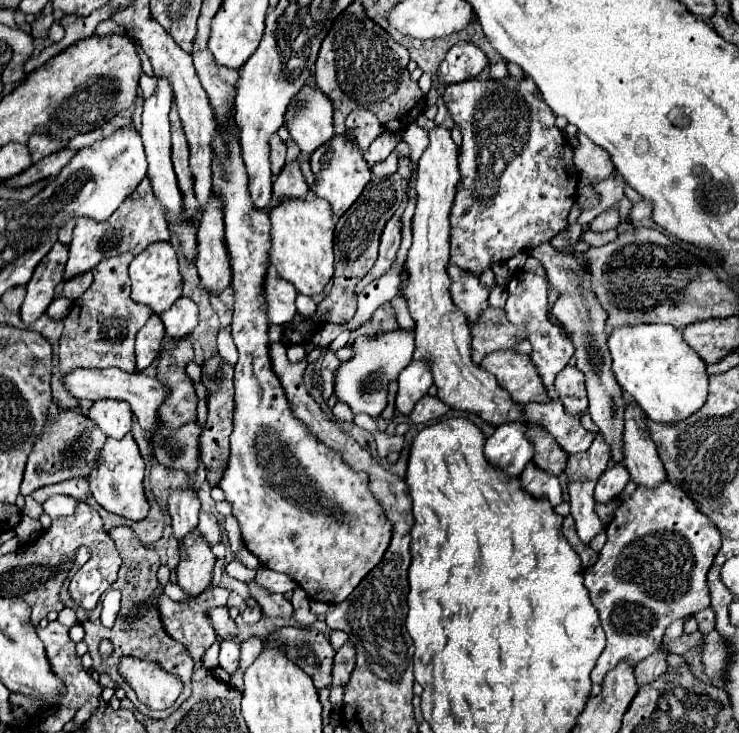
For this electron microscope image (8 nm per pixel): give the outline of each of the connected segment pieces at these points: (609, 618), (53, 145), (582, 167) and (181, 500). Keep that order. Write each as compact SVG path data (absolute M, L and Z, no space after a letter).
M662 484L654 490L638 486L632 498L616 508L614 520L606 526L606 536L608 540L596 564L584 570L584 586L590 592L590 600L598 610L602 628L606 632L606 648L592 670L594 684L602 684L604 676L622 660L628 660L632 668L636 668L640 660L660 648L664 630L674 620L698 614L700 610L710 606L706 574L720 550L718 528L674 484Z
M34 134L32 140L28 142L28 148L30 148L30 154L32 154L32 162L40 162L42 158L50 156L52 152L64 148L66 142L54 142L54 140L48 140L44 134Z
M578 132L578 146L574 149L574 164L582 178L594 182L602 182L612 176L614 164L608 152L588 140L584 134Z
M188 488L188 492L172 492L172 500L168 500L168 504L172 504L172 508L168 508L172 518L172 532L182 544L184 538L198 526L200 500L194 488Z

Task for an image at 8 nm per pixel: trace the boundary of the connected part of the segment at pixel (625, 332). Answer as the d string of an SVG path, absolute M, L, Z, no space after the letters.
M626 324L608 338L612 370L618 384L656 422L676 422L700 410L708 394L706 362L688 348L680 330L670 324Z

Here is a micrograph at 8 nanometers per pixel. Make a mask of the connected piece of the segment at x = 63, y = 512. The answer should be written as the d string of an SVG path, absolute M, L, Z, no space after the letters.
M57 494L42 504L44 511L52 518L74 514L78 502L69 496Z

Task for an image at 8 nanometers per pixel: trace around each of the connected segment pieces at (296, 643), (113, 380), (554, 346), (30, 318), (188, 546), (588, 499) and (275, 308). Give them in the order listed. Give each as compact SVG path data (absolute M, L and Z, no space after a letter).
M278 628L268 634L264 648L280 648L314 680L316 688L330 686L334 650L316 628Z
M74 368L64 376L64 388L74 398L88 398L88 400L100 400L100 398L114 398L114 400L126 400L132 406L132 412L138 416L138 422L142 428L152 432L156 428L156 412L158 406L164 400L166 388L152 376L146 376L142 372L122 372L120 368Z
M520 272L520 274L516 274L516 276L510 278L510 282L506 284L506 292L508 292L508 300L506 300L508 320L518 330L524 330L528 334L528 340L532 342L532 354L530 354L530 358L538 366L538 372L540 372L544 384L552 390L556 374L574 356L574 346L572 346L570 338L562 332L562 328L558 324L552 324L548 320L548 314L546 314L546 306L548 306L546 280L540 280L540 276L532 274L532 272Z
M58 242L52 246L48 256L36 266L32 280L26 284L28 294L20 308L20 316L26 324L32 324L40 314L46 312L54 300L56 286L64 280L64 266L68 260L68 246Z
M198 530L180 546L188 554L178 564L178 586L190 596L196 598L212 586L214 576L214 554L208 544L200 538Z
M568 482L568 494L572 506L570 514L576 520L578 536L584 544L590 544L604 530L604 522L594 510L594 482Z
M268 266L262 292L266 298L266 318L272 324L286 324L296 314L296 288L294 284L288 284L280 276L276 276L276 268Z

